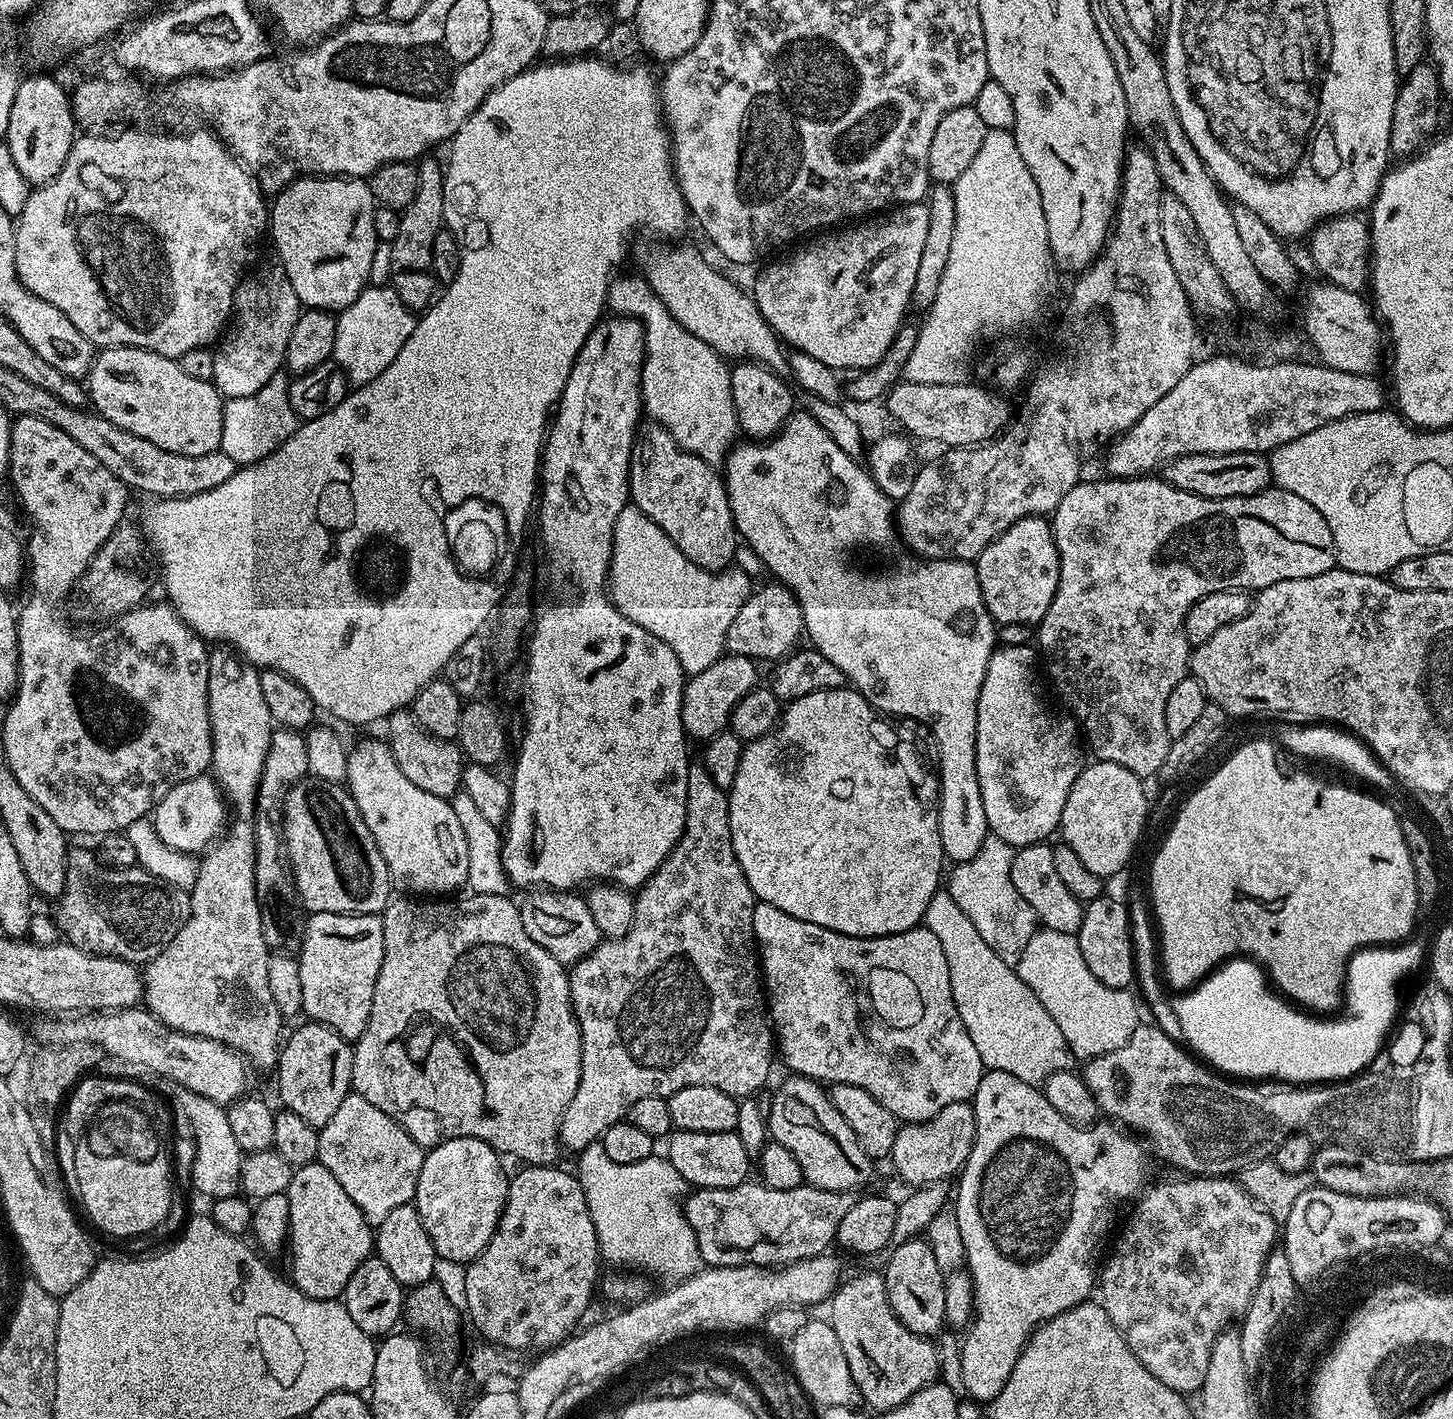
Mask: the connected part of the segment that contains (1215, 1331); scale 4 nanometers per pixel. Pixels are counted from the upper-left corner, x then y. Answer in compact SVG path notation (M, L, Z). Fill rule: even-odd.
M1180 1179L1184 1180L1145 1187L1131 1205L1132 1217L1125 1222L1104 1269L1099 1269L1098 1300L1138 1362L1158 1382L1181 1394L1196 1394L1204 1385L1214 1342L1229 1327L1228 1320L1243 1317L1258 1290L1266 1258L1278 1244L1278 1224L1235 1179Z

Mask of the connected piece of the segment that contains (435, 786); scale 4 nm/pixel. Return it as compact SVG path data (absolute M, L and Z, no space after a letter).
M408 710L393 712L387 717L387 724L386 741L389 750L393 752L394 760L406 778L414 782L414 786L418 786L419 789L434 794L440 799L451 801L454 795L461 791L466 765L460 745L428 732Z

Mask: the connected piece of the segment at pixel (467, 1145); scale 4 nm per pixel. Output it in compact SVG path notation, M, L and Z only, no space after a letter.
M469 1136L443 1140L436 1147L427 1149L422 1170L418 1174L414 1203L422 1218L422 1226L426 1226L426 1234L430 1234L430 1242L441 1261L449 1260L452 1264L467 1266L490 1242L508 1197L510 1176L509 1173L504 1173L500 1160L502 1161L501 1153L495 1148L491 1148L478 1138Z

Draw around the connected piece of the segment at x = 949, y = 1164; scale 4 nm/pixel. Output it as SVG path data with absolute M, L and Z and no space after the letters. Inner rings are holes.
M954 1102L946 1106L946 1110L938 1110L934 1118L923 1120L921 1124L905 1123L901 1126L894 1138L890 1164L896 1167L897 1174L908 1186L947 1181L948 1176L955 1177L968 1161L975 1133L976 1119L971 1103Z

